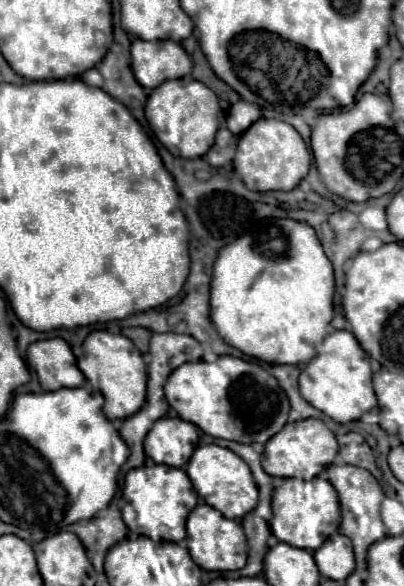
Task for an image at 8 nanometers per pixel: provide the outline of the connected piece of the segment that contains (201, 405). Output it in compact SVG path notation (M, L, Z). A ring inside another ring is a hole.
M218 356L216 362L198 360L198 362L182 364L178 370L174 370L174 374L170 374L164 386L164 394L166 394L170 408L174 408L182 420L196 424L200 430L204 430L206 434L214 438L234 440L242 444L252 444L252 442L264 444L278 430L282 430L290 412L290 402L286 398L286 392L280 388L278 380L260 364L246 362L234 356Z

